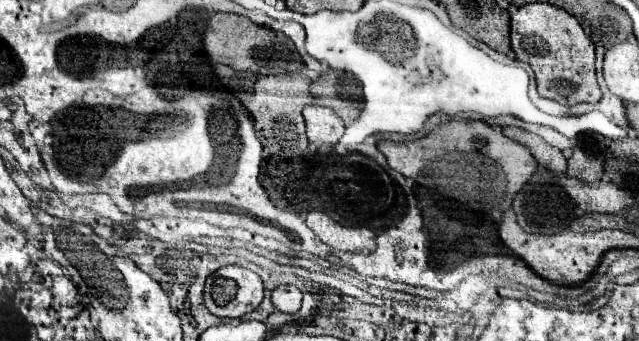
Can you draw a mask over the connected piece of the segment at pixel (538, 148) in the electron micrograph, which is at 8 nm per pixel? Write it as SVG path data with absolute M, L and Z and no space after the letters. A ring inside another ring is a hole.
M512 126L502 128L502 132L504 132L504 136L508 136L512 140L520 142L522 146L526 146L532 152L532 156L536 158L536 162L542 164L544 168L550 168L554 172L566 172L566 158L562 154L562 150L550 146L540 136L530 134L522 128L512 128Z

